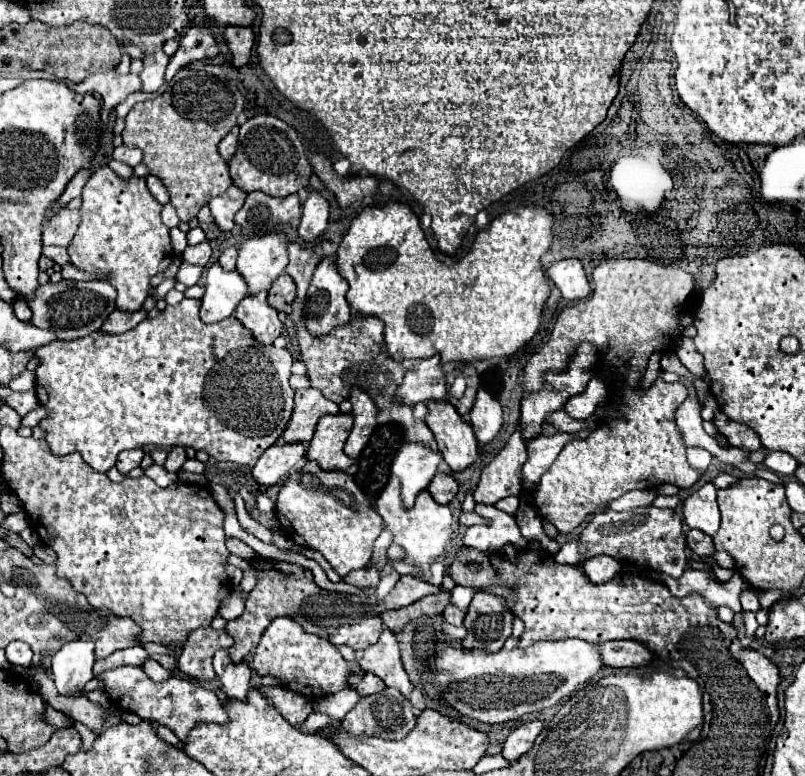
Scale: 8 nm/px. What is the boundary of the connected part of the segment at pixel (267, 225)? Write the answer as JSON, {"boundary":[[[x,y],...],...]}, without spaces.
{"boundary":[[[257,191],[247,195],[245,205],[235,215],[235,223],[247,237],[253,237],[271,233],[295,217],[301,217],[299,195],[269,197],[263,191]]]}

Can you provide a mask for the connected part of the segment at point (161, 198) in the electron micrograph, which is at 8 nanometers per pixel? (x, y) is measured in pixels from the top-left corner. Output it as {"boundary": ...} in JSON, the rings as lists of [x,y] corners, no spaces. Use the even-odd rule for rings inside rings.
{"boundary":[[[149,175],[149,177],[147,177],[147,187],[151,189],[153,197],[155,197],[161,205],[167,205],[167,203],[169,203],[169,191],[167,191],[167,187],[165,187],[155,175]]]}

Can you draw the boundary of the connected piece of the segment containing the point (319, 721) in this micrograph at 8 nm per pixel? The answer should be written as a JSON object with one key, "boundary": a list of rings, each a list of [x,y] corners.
{"boundary":[[[313,711],[313,713],[307,717],[307,721],[305,721],[305,725],[303,725],[301,729],[303,729],[303,733],[315,733],[317,729],[321,729],[321,727],[327,725],[327,719],[333,719],[333,717],[325,715],[325,713],[315,713],[315,711]]]}

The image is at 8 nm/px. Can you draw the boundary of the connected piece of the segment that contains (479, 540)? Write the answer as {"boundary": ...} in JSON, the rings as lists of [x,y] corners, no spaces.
{"boundary":[[[495,509],[495,523],[491,523],[491,527],[475,525],[463,533],[463,545],[479,547],[479,551],[499,551],[507,543],[515,545],[517,549],[529,545],[529,541],[521,535],[515,517],[497,509]]]}

